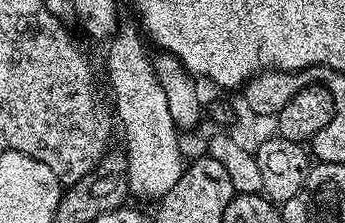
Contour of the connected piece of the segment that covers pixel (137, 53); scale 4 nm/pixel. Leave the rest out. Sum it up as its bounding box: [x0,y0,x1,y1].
[106,19,186,201]

